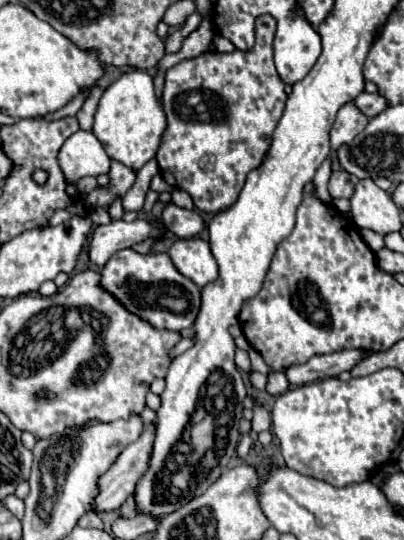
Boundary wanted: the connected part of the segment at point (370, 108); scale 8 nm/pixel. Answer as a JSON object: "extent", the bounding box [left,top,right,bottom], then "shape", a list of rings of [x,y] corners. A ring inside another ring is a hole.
{"extent":[354,91,388,117],"shape":[[[362,91],[356,99],[354,99],[354,103],[360,107],[360,111],[364,111],[368,117],[376,117],[376,115],[380,115],[386,107],[388,107],[388,101],[380,95],[380,93],[366,93],[366,91]]]}

